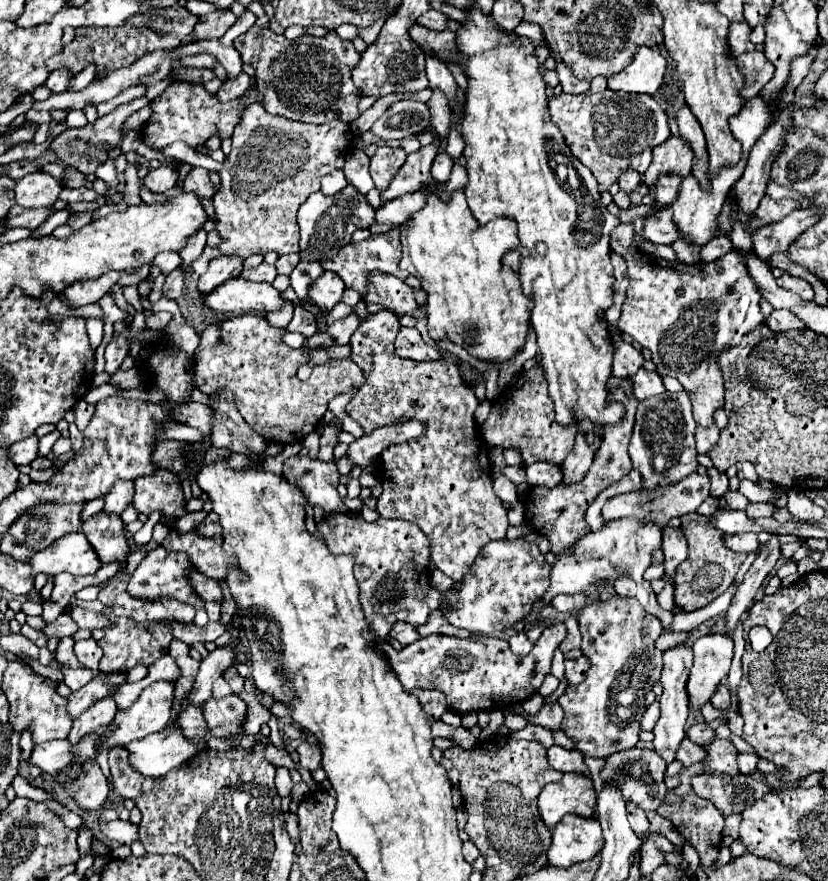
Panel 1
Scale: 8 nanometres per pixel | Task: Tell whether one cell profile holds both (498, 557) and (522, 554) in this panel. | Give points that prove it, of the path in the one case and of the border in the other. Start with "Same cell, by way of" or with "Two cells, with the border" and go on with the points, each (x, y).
Same cell, by way of (510, 552)

